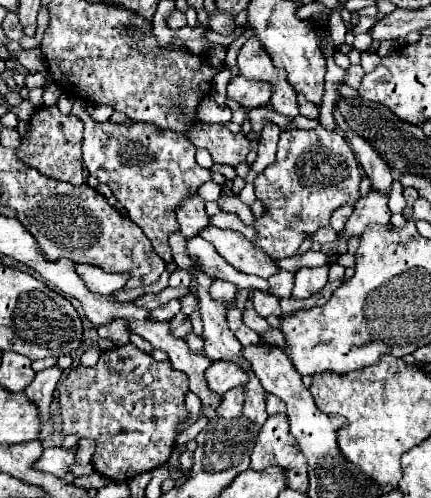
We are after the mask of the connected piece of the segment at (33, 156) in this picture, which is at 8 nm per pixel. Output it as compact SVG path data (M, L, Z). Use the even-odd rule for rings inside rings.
M56 106L36 108L30 122L30 134L22 138L22 144L18 146L18 156L26 164L32 164L34 168L46 172L52 178L80 186L88 178L88 170L82 162L82 134L84 122L74 114L64 116Z

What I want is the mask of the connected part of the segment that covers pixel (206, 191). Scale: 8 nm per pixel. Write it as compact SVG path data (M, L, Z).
M212 180L204 183L197 191L198 196L203 202L217 200L220 197L221 185Z

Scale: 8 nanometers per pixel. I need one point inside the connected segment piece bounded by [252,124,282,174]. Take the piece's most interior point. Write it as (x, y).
(269, 138)

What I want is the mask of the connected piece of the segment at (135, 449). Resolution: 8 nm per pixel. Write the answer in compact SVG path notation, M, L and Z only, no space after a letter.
M126 344L100 354L100 360L92 368L76 366L68 372L66 380L58 388L58 404L62 418L62 434L76 434L78 438L92 438L96 450L92 454L92 466L96 472L110 480L126 482L140 472L154 470L168 462L174 448L178 422L186 418L184 394L188 392L188 376L172 368L170 360L158 362L150 354L138 350L134 344Z

